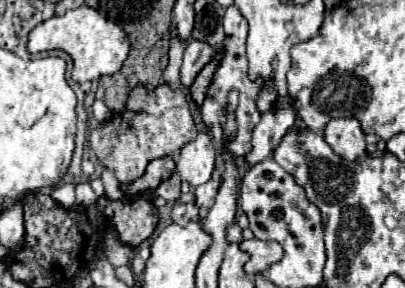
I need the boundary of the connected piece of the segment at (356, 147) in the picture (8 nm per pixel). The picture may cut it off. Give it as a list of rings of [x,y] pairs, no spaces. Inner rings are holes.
[[[356,118],[330,120],[324,132],[324,140],[344,160],[358,160],[366,154],[364,132],[360,130],[360,122]]]

